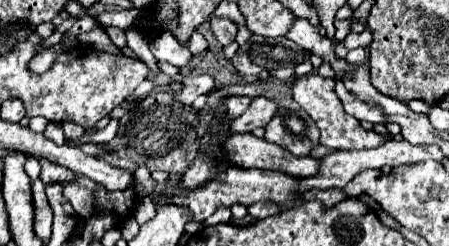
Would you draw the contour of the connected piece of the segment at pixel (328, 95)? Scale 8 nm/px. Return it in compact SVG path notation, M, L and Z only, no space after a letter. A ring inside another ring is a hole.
M315 73L297 79L293 85L293 99L317 123L317 127L321 131L321 145L331 147L331 149L375 149L375 147L381 147L387 141L387 137L375 133L375 131L363 129L361 123L353 115L347 115L343 111L341 101L337 99L333 87L335 87L335 79L323 79Z

